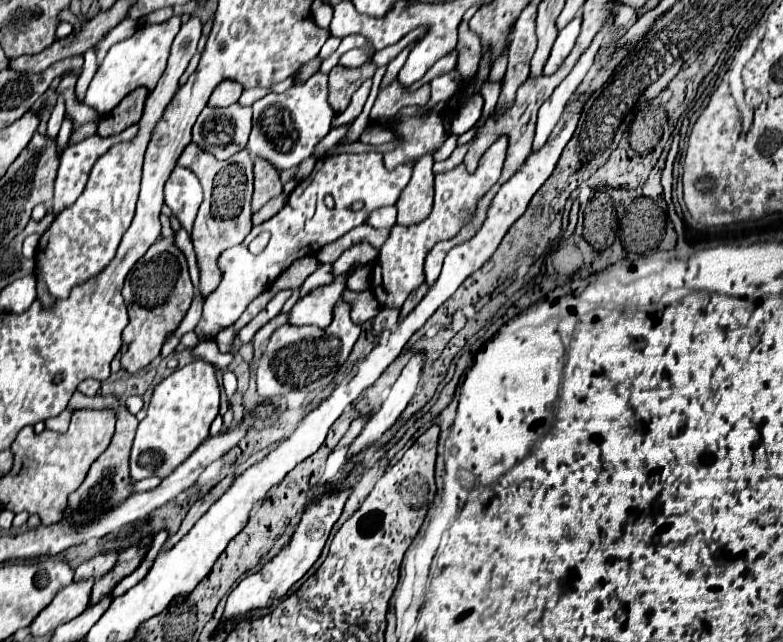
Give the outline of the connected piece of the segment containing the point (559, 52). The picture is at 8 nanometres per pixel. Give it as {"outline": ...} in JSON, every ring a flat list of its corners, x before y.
{"outline":[[580,15,572,19,572,23,568,23,560,33,558,33,558,39,552,47,552,53,548,57,548,61,544,63,544,75,552,75,560,65,562,61,566,59,566,55,572,51,574,47,574,41,578,37,578,31,580,31]]}

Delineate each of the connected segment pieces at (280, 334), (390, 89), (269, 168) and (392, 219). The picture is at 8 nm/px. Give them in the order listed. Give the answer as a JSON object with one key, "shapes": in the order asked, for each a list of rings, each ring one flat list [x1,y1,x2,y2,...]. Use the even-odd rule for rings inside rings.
{"shapes":[[[340,300,335,306,333,322,325,329,314,329,314,327,294,327,294,325,282,325,278,327,268,345,266,351,262,353,256,369,256,383,258,383,258,393,262,397,278,397,286,395,292,389,298,391,314,391,324,387,324,377,328,381,334,379,334,375,340,371,344,361,348,359,358,335,360,335,360,325,353,323,350,317,351,306],[322,337,338,337,338,345,294,345,300,343,302,339,322,339]],[[396,79,391,85,382,89,377,102,371,110,371,121,379,121,386,117,393,117,403,107,410,105,424,105,430,95,430,85,422,85,418,91,408,91]],[[264,157,254,159,254,199,252,209,258,211,264,203,268,203,272,197,282,193,282,183,278,177,278,171,270,161,264,161]],[[392,205,392,207,376,209,376,211,368,217,366,223,372,225,372,227,392,227,392,225,396,225,396,207]]]}

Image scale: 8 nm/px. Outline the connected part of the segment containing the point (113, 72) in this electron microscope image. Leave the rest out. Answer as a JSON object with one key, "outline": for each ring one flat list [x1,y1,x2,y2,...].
{"outline":[[172,17,160,25,142,25,142,27,138,27,138,31,130,39,112,45,110,51,106,53,102,65,98,67,90,87,88,87,88,95,86,95,84,103,94,107,100,115,106,115,128,93,132,93,138,87,146,87,148,93,152,93,152,89,156,87,158,79,162,77,162,73,166,69,170,45,180,29,180,23,182,23,180,17]]}

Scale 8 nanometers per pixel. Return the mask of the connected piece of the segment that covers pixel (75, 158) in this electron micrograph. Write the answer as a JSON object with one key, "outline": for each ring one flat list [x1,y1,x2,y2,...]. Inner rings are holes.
{"outline":[[130,125,118,135,110,135,110,137,92,135,86,141,64,149,58,177,56,177,56,187,54,187,54,215,70,207,80,197,96,159,104,155,118,141,130,141,136,135,136,131,138,127]]}

